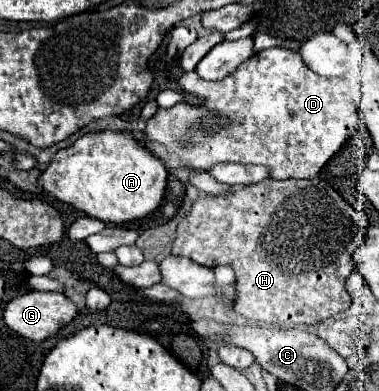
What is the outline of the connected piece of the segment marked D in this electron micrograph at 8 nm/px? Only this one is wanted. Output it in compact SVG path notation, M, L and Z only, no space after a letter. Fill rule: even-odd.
M269 48L263 52L253 54L249 60L245 60L233 74L229 74L225 80L217 80L217 82L205 82L201 80L195 72L187 72L179 78L179 86L185 94L191 94L199 100L199 104L189 104L189 102L179 102L167 110L159 108L155 116L151 116L147 120L145 132L143 132L143 140L139 140L153 156L157 156L165 168L195 168L195 170L209 170L213 164L217 162L239 162L239 164L255 164L255 166L265 166L269 168L269 178L273 180L287 180L287 178L315 178L319 174L319 170L341 149L343 144L353 136L353 132L359 128L361 116L359 110L351 98L349 86L345 78L325 78L325 76L317 76L315 72L311 72L301 56L293 50L287 48Z

